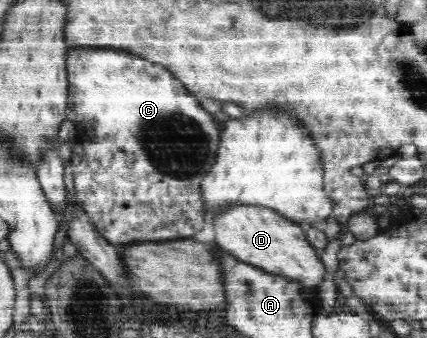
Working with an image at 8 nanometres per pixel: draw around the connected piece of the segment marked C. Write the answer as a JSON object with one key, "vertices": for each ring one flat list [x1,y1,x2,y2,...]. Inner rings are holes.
{"vertices":[[74,48,70,49,66,55,67,80,69,81,67,119,76,125,89,123,88,132,92,135,90,140,77,143,81,159,78,165,73,166,75,199,84,209,89,220,93,222,93,226,100,236,116,247,191,238,195,233,204,229,204,200,201,199,200,185,202,177,208,173,215,162,218,143,220,143,220,129,214,123,212,115,200,107,196,97,192,93,188,93,184,85,178,79,174,79,174,75,168,69,164,69,158,63,146,61,146,58,126,55,120,51,104,48]]}

